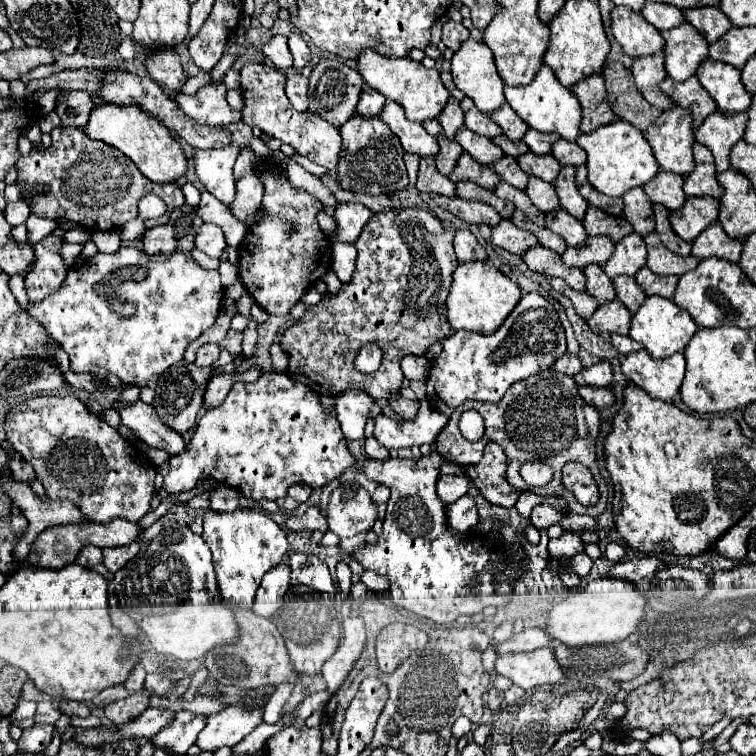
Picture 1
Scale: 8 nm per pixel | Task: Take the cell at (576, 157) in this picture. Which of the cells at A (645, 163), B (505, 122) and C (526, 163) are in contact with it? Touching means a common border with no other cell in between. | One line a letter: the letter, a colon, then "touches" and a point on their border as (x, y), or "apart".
A: touches (583, 149)
B: apart
C: touches (556, 159)

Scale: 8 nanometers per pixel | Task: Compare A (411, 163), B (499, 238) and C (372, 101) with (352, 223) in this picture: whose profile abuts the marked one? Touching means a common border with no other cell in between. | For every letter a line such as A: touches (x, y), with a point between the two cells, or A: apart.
A: apart
B: apart
C: apart

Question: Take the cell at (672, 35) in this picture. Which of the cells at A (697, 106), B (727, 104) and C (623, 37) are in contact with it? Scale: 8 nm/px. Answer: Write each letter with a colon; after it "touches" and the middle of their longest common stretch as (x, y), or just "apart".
A: touches (683, 80)
B: touches (701, 64)
C: touches (663, 39)

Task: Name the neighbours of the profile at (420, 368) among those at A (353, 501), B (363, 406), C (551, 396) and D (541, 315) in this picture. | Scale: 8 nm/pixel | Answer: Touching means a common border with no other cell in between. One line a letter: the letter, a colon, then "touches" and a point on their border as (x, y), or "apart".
A: apart
B: apart
C: apart
D: touches (430, 370)

